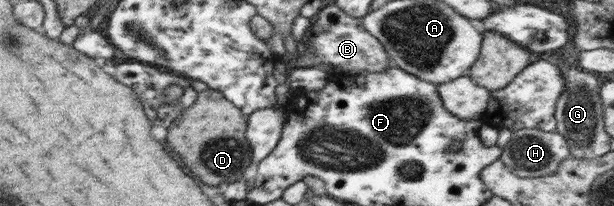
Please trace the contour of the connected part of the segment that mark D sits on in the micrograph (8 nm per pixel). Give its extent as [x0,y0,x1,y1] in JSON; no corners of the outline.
[166,89,253,186]

